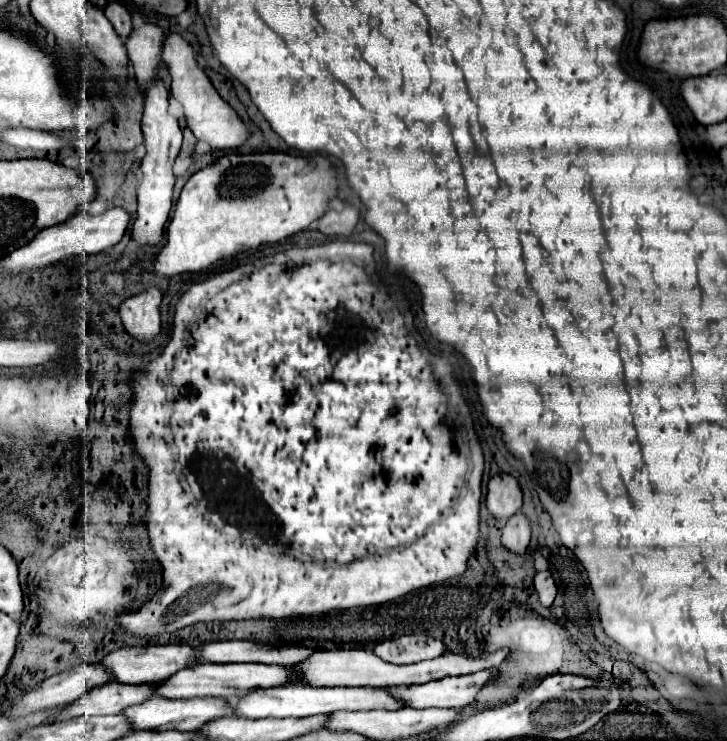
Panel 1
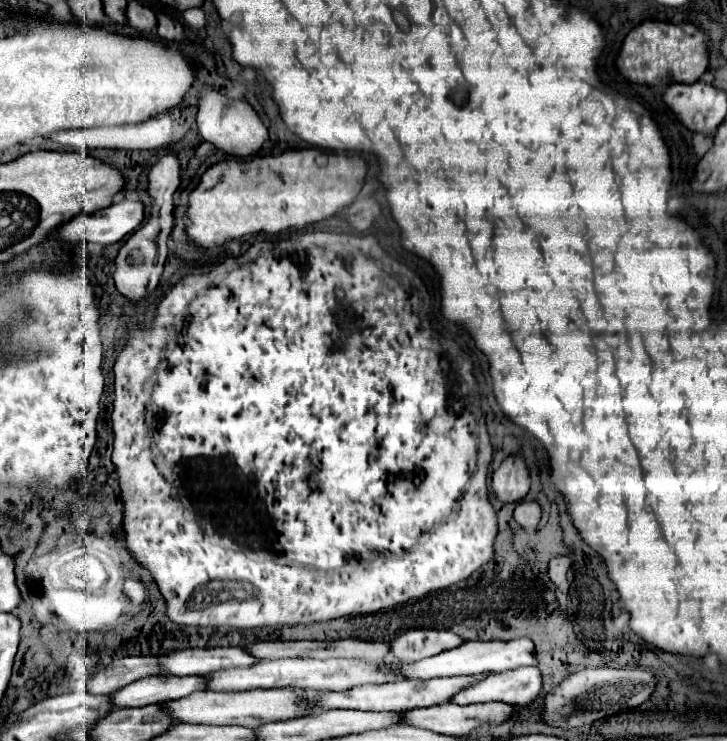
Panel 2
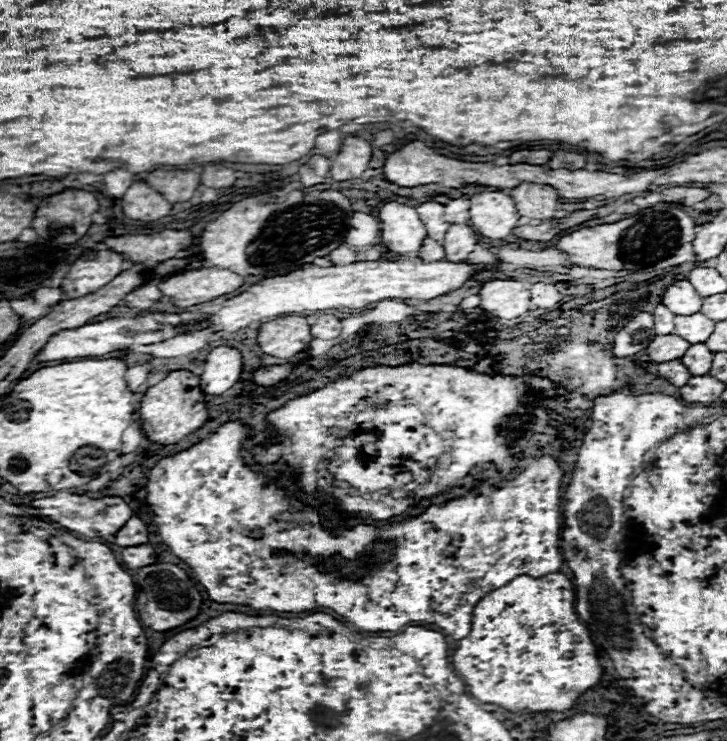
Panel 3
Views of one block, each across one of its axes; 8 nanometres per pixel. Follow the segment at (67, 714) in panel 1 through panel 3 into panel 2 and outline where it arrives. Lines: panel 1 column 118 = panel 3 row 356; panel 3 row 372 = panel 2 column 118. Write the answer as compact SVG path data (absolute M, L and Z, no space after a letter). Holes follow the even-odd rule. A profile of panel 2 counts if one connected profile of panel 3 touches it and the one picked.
M152 676L136 680L112 694L118 708L148 706L184 698L192 692L204 692L204 676Z

